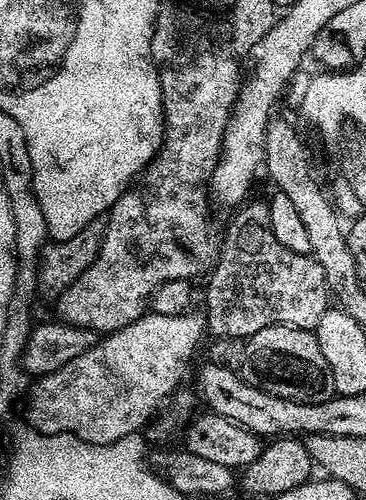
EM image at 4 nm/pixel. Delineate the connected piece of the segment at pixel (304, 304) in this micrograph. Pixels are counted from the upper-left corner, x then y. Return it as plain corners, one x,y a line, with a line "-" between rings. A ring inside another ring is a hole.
267,202
249,203
236,211
238,213
224,232
222,239
228,243
228,247
219,248
216,264
207,278
204,318
209,336
224,338
224,341
247,339
272,325
315,330
318,320
330,307
330,292
322,265
311,254
294,252
275,239
273,228
270,227

